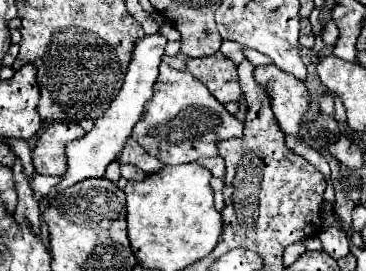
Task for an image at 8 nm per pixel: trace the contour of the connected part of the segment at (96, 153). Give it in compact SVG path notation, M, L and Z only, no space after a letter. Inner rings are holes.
M160 34L144 36L142 40L138 40L120 94L114 98L114 102L110 104L110 108L100 118L94 120L94 128L84 138L72 140L66 146L68 170L62 176L62 182L56 186L56 190L68 188L68 186L72 186L72 184L76 184L80 180L86 180L86 178L102 178L104 176L106 166L124 148L126 140L130 138L130 132L132 132L134 124L140 120L140 116L144 112L146 102L152 98L152 86L154 86L154 82L158 78L158 66L160 66L160 58L164 54L166 42L168 40L164 36L160 36Z

